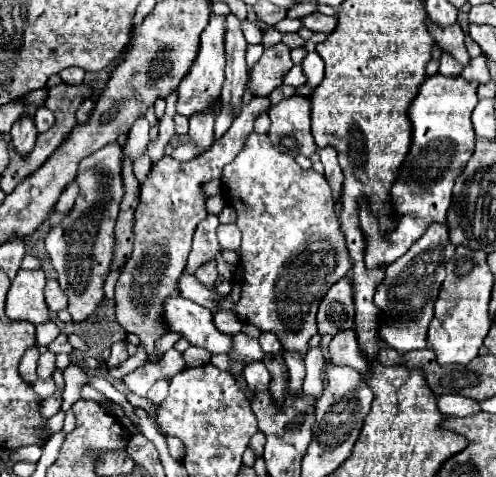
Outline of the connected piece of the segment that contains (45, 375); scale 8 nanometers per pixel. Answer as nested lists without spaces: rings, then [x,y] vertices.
[[[44,352],[38,360],[38,370],[36,372],[38,372],[38,378],[42,378],[42,380],[52,378],[54,372],[56,372],[56,354],[54,352]]]

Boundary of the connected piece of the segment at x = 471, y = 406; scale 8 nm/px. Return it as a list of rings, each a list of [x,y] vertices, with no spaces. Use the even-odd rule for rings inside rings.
[[[440,396],[438,398],[438,410],[442,414],[454,414],[454,416],[470,416],[480,412],[480,406],[476,400],[468,400],[462,396]]]

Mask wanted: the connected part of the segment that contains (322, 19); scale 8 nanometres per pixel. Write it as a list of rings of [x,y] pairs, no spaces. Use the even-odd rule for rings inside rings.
[[[320,12],[308,14],[308,16],[300,18],[300,20],[312,32],[326,32],[326,34],[330,34],[336,28],[336,16],[324,16]]]

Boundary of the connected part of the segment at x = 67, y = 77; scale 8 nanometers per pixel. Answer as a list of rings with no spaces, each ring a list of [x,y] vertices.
[[[66,68],[66,70],[62,70],[58,76],[62,78],[62,82],[76,86],[76,84],[82,84],[82,80],[84,80],[84,70],[82,70],[82,68]]]

